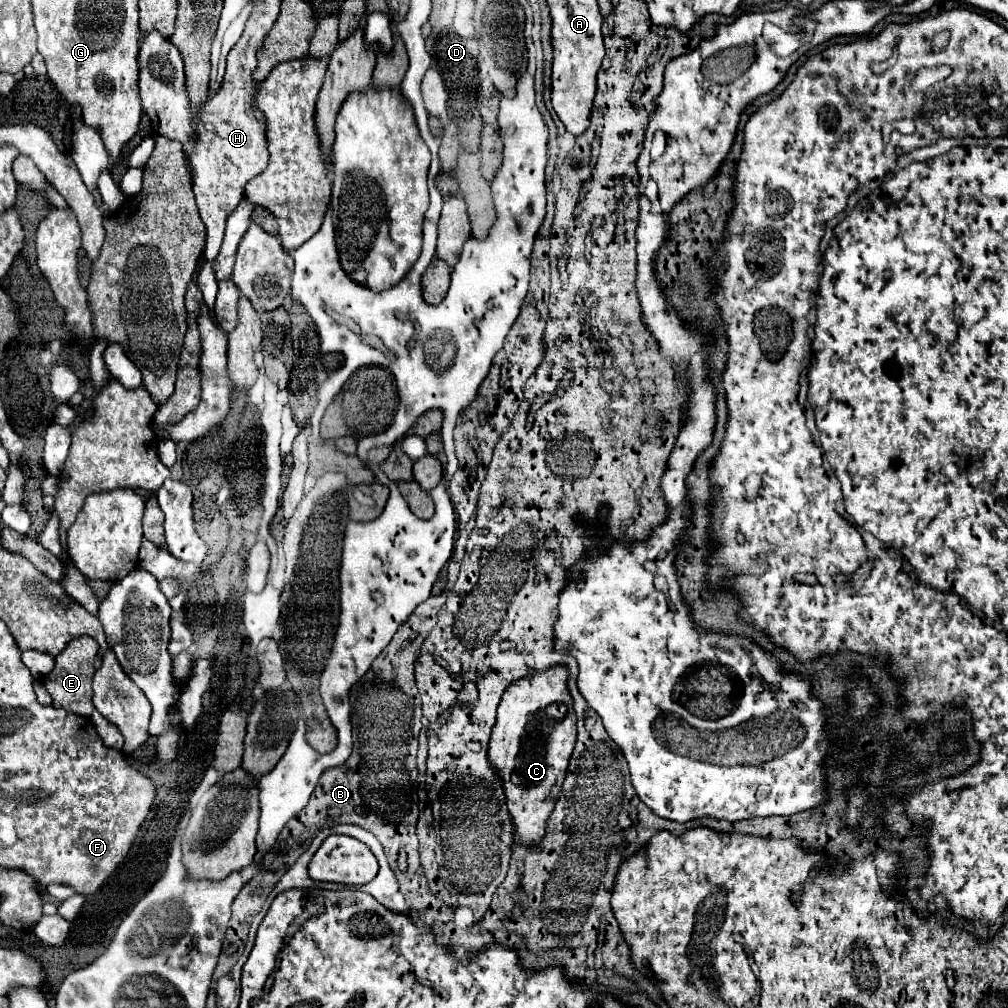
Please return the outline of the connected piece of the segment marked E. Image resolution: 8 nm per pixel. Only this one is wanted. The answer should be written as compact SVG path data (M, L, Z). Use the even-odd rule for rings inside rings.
M82 635L82 639L72 639L66 645L66 651L62 651L62 655L56 657L56 665L52 669L50 675L40 677L40 683L44 685L44 689L52 695L54 699L54 707L66 709L74 715L82 715L82 717L90 717L94 711L92 705L92 677L94 677L94 659L98 653L98 643L94 643L94 639L90 639L88 635Z

